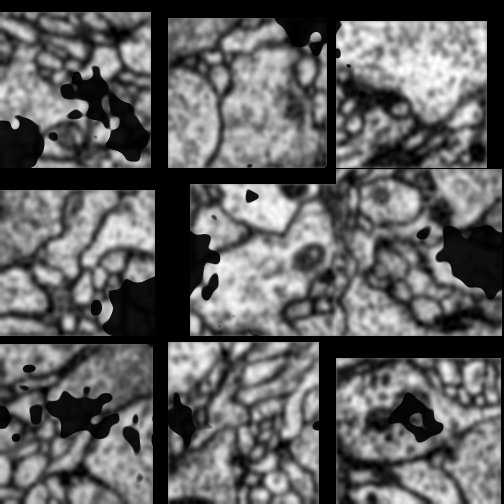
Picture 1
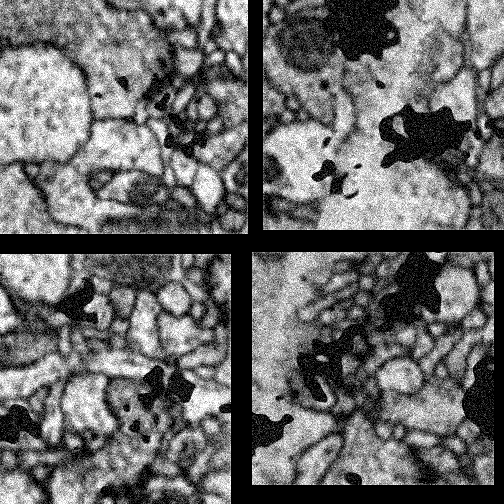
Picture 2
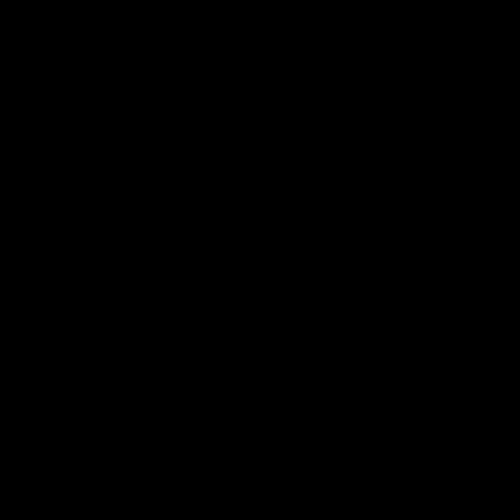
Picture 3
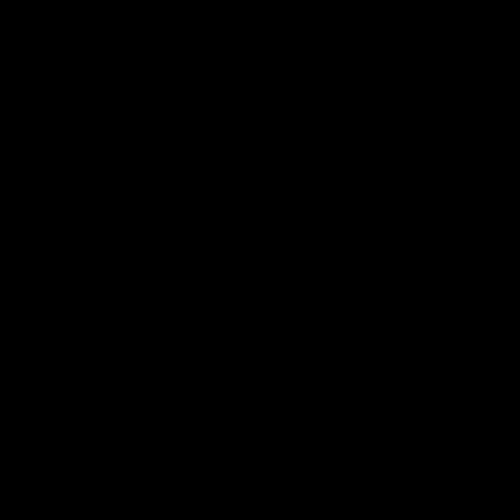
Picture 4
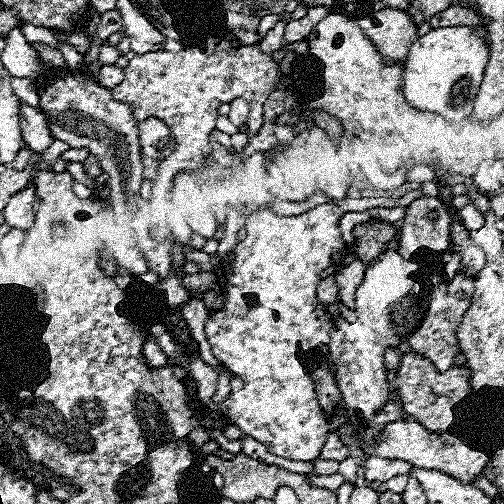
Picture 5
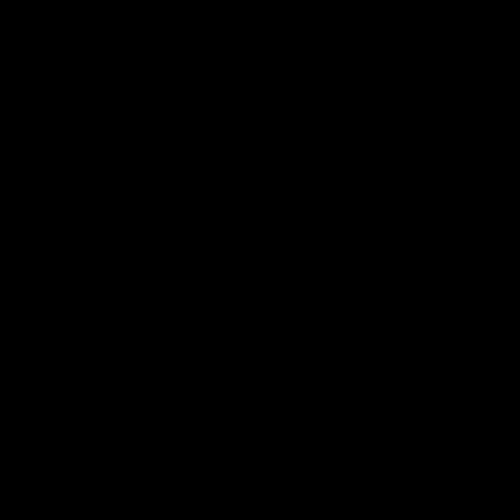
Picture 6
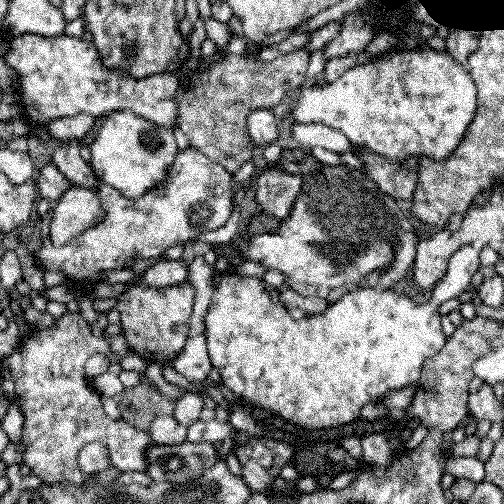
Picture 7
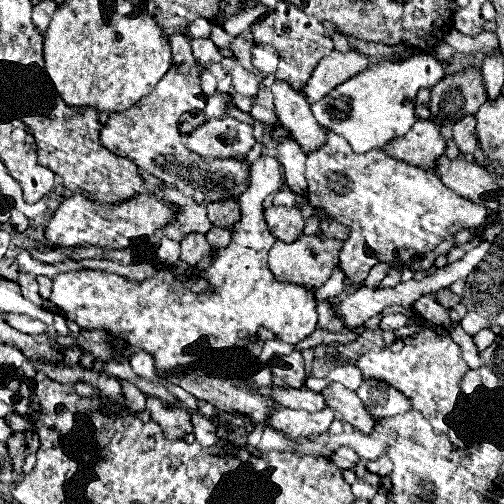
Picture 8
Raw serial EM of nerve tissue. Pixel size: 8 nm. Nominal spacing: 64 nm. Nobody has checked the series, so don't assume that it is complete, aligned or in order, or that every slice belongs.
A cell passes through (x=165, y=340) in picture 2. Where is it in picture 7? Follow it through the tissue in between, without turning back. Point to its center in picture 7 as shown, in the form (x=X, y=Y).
(x=155, y=321)

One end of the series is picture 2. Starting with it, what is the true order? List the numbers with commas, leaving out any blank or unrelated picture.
2, 8, 1, 5, 7

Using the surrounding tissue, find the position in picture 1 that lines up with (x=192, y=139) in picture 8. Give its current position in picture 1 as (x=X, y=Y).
(x=421, y=196)

